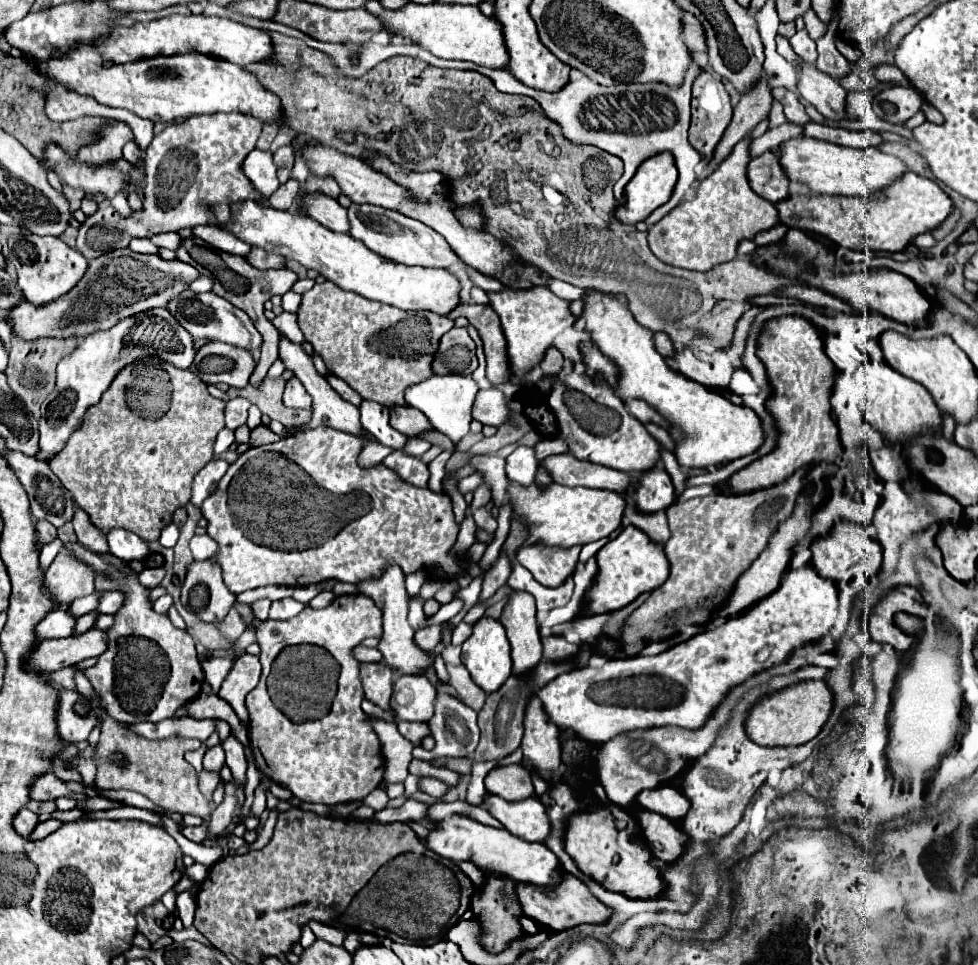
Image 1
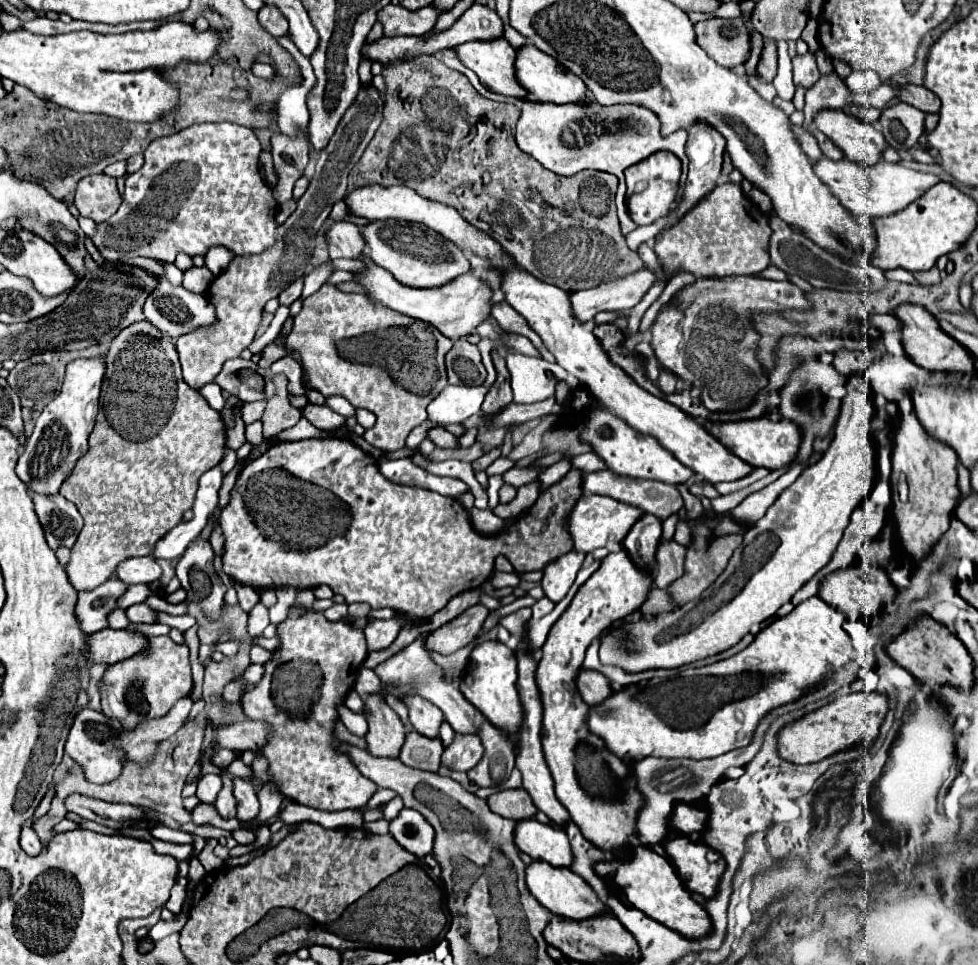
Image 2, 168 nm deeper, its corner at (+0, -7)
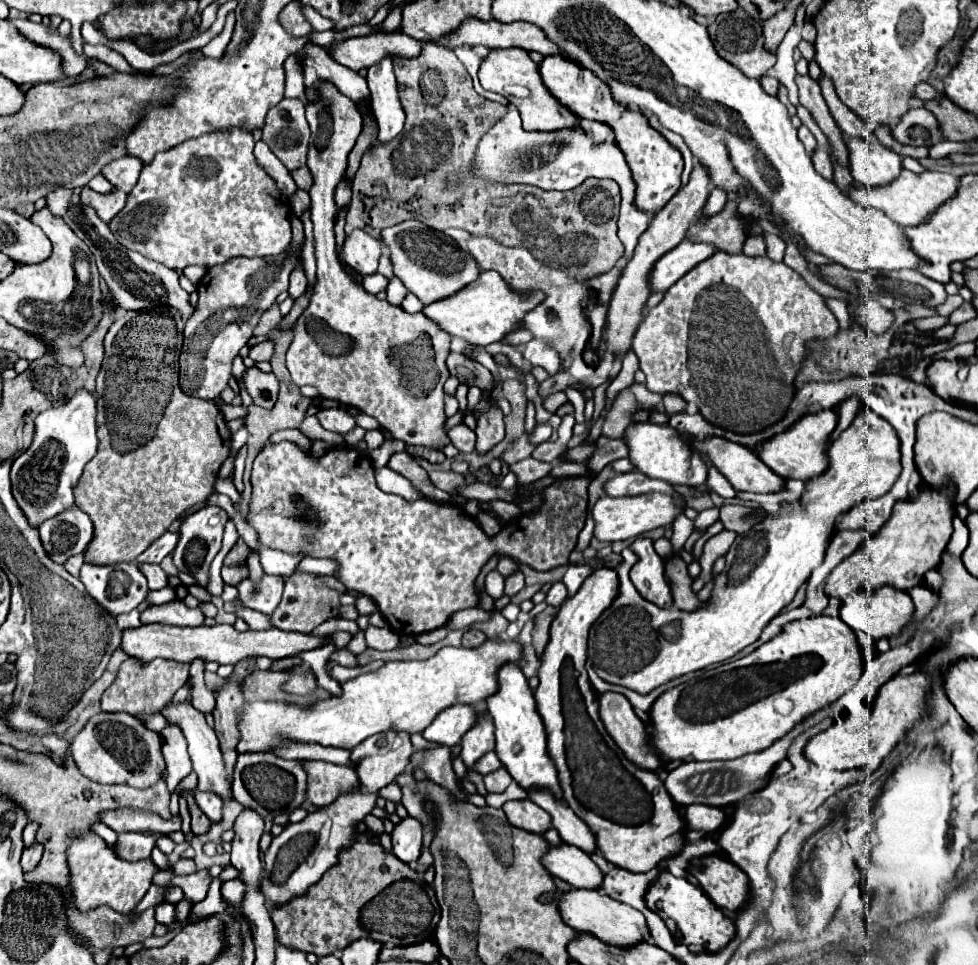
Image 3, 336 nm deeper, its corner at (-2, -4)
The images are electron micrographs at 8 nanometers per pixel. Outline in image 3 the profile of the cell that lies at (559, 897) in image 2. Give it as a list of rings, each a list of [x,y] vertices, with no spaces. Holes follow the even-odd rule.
[[[570,888],[568,892],[552,892],[552,894],[542,894],[540,896],[542,902],[556,902],[558,912],[562,916],[562,920],[572,926],[574,930],[580,932],[592,932],[596,938],[606,940],[608,944],[614,946],[632,946],[638,944],[640,940],[644,940],[644,936],[648,934],[646,928],[646,920],[644,916],[630,908],[628,904],[616,902],[610,896],[602,894],[600,890],[584,890],[584,888]]]

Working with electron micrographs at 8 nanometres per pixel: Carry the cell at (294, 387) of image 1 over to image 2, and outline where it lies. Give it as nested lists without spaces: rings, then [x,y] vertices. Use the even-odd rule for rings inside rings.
[[[308,403],[304,409],[302,409],[302,415],[314,425],[318,427],[320,431],[336,431],[340,427],[344,427],[346,423],[346,417],[334,413],[328,405],[312,405]]]

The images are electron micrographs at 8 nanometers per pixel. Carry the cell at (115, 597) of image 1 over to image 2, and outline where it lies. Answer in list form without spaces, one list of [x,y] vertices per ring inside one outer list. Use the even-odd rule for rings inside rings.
[[[144,603],[128,607],[126,615],[132,623],[158,623],[158,613],[154,609],[150,609],[148,605],[144,605]]]

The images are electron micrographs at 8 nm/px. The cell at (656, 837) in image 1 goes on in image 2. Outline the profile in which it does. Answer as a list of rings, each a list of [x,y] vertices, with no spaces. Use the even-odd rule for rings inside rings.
[[[674,837],[664,843],[664,849],[690,891],[702,895],[704,899],[712,899],[718,893],[724,865],[710,863],[706,859],[710,851],[706,845],[692,843],[688,837]]]

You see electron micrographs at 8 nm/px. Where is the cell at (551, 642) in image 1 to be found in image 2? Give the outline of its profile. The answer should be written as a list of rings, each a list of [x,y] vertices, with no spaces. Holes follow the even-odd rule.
[[[580,671],[578,679],[576,679],[576,685],[578,685],[578,693],[580,697],[588,703],[588,705],[600,705],[602,701],[606,701],[610,695],[612,695],[612,687],[610,683],[606,681],[604,675],[596,673],[596,671]]]

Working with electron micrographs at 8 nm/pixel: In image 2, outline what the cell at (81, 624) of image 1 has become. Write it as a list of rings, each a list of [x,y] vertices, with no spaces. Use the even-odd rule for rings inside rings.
[[[116,609],[112,615],[108,615],[108,623],[114,629],[126,629],[130,625],[130,621],[126,619],[126,611],[124,609]]]

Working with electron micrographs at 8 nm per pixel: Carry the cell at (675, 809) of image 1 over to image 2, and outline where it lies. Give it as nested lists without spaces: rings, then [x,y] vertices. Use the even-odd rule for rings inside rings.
[[[678,803],[672,813],[672,827],[684,835],[690,833],[702,833],[702,827],[706,827],[706,815],[708,811],[690,803]]]

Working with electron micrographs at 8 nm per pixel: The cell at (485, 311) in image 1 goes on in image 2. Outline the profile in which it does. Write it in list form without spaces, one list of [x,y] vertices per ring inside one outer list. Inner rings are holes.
[[[494,353],[494,365],[498,371],[496,383],[490,387],[484,403],[482,403],[482,415],[494,415],[494,411],[502,411],[506,403],[512,403],[512,389],[510,389],[510,375],[506,369],[506,361]]]

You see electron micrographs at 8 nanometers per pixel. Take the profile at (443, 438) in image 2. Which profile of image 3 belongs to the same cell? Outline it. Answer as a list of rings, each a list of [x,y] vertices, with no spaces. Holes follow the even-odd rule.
[[[460,424],[448,430],[448,438],[460,452],[472,452],[476,446],[476,434],[466,424]]]

